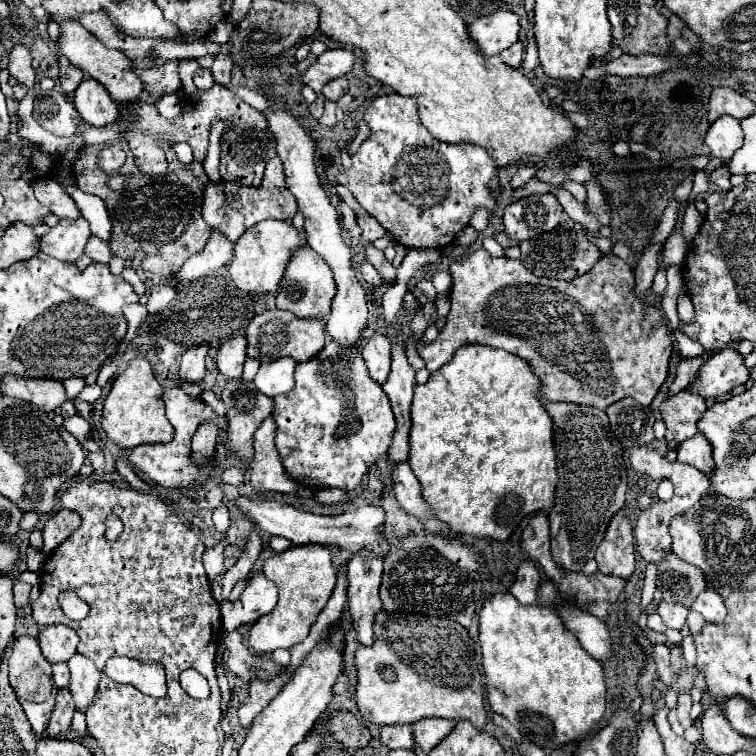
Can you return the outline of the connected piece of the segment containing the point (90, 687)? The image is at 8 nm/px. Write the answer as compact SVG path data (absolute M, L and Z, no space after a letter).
M75 653L73 659L67 663L71 669L71 685L69 691L75 699L75 705L81 713L87 711L87 707L95 701L97 685L101 679L101 671L83 655Z

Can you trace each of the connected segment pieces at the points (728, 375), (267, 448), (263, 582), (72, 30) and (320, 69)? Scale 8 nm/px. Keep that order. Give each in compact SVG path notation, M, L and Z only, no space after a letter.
M725 347L703 363L699 375L687 385L685 391L697 393L705 399L717 399L731 393L733 387L743 385L745 381L749 381L749 369L743 365L743 357L735 349Z
M267 417L255 431L255 461L251 463L251 485L257 491L297 493L299 485L289 475L285 475L285 469L281 467L279 453L275 449L275 429L275 421Z
M255 573L249 577L245 591L239 601L220 604L221 623L225 631L233 631L241 625L251 625L259 617L267 615L277 603L277 585L265 577L265 573Z
M61 23L61 39L59 39L59 49L61 53L79 69L83 69L89 77L99 81L103 87L107 87L109 95L115 101L139 101L141 95L145 93L141 77L137 77L133 63L127 59L125 53L117 49L105 47L99 39L93 39L93 35L81 25L81 23Z
M343 47L329 49L321 57L317 57L315 65L311 65L305 71L303 83L309 85L319 95L325 83L337 77L345 77L351 71L355 61L357 61L357 55L351 49L343 49Z

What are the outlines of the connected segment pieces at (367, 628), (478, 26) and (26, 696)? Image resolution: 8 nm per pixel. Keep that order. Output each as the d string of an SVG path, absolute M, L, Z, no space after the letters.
M357 551L347 563L347 597L349 611L353 617L353 627L361 645L373 645L373 623L375 615L381 611L379 585L383 573L383 559L377 553Z
M495 9L469 25L469 37L485 55L499 55L519 39L519 17L511 9Z
M21 636L14 642L9 657L9 681L11 681L11 687L17 695L29 723L31 723L31 729L33 729L35 737L37 739L45 737L45 729L47 729L49 717L51 717L53 707L55 707L57 687L53 687L51 665L41 655L41 649L36 638Z

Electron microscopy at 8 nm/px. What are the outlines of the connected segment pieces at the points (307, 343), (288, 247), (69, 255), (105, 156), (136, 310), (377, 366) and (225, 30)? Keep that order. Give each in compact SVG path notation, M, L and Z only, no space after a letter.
M269 309L269 311L263 311L263 313L255 315L253 319L249 319L249 323L245 327L245 339L247 339L247 357L251 357L251 359L273 361L273 359L279 359L285 355L295 355L295 359L299 359L299 363L309 361L311 355L317 355L327 341L321 319L311 319L311 321L293 319L293 315L289 315L287 311L281 311L281 309Z
M267 219L257 223L257 227L251 227L241 235L241 239L235 243L235 255L229 265L231 279L235 285L247 293L273 293L277 291L285 267L293 253L301 247L299 231L289 223L289 221L279 221L279 219Z
M61 219L47 235L41 237L41 251L59 261L77 263L85 255L85 243L91 231L85 219Z
M109 145L99 152L99 165L105 173L117 171L125 163L126 154L118 145Z
M140 302L125 306L123 313L128 320L128 329L122 341L118 343L116 352L119 352L123 347L132 343L141 320L144 320L148 315L145 305Z
M373 333L363 347L363 359L367 363L369 375L383 385L391 371L391 341L381 333Z
M225 19L225 21L217 23L217 27L213 27L213 31L209 33L209 39L217 45L223 45L231 39L231 33L233 33L233 23L231 23L231 19Z

